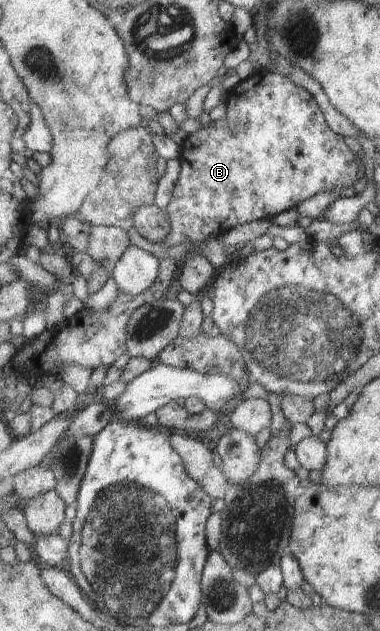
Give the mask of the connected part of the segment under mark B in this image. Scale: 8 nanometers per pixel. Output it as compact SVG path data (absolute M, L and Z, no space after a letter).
M262 67L250 75L247 79L241 80L235 85L228 93L226 100L226 115L224 118L214 120L205 127L201 127L194 133L188 135L184 141L179 145L178 159L182 164L182 171L179 180L176 182L172 191L172 197L165 210L169 213L169 221L171 222L171 232L160 241L164 247L174 247L174 245L185 244L186 246L196 246L208 241L212 237L220 237L228 233L232 228L242 225L251 221L266 220L298 207L302 201L312 199L314 195L328 191L332 187L352 187L358 181L358 164L354 151L348 147L346 139L339 134L334 133L330 129L330 125L324 119L324 113L320 109L320 105L316 103L316 99L312 97L312 93L298 87L288 79L284 74L277 74L270 71L265 71Z

